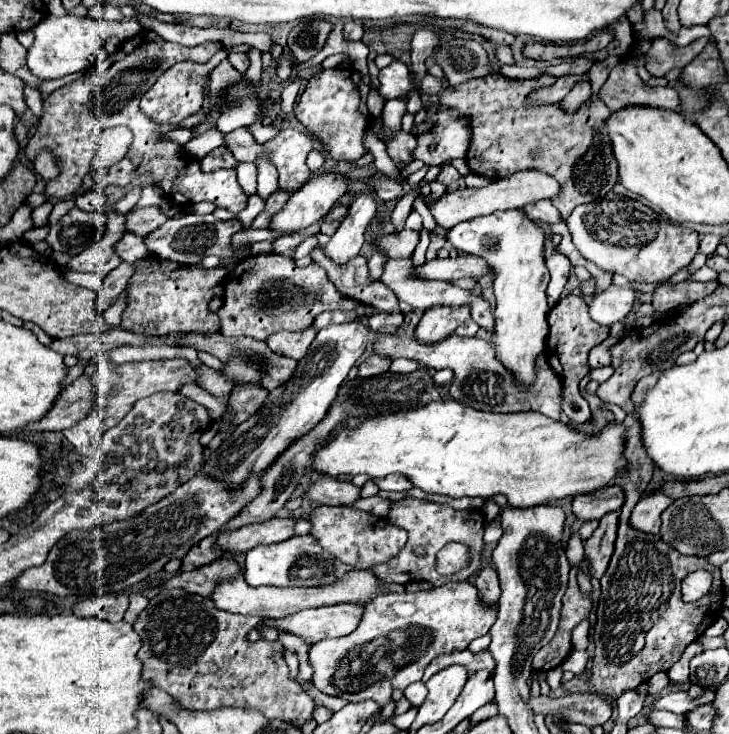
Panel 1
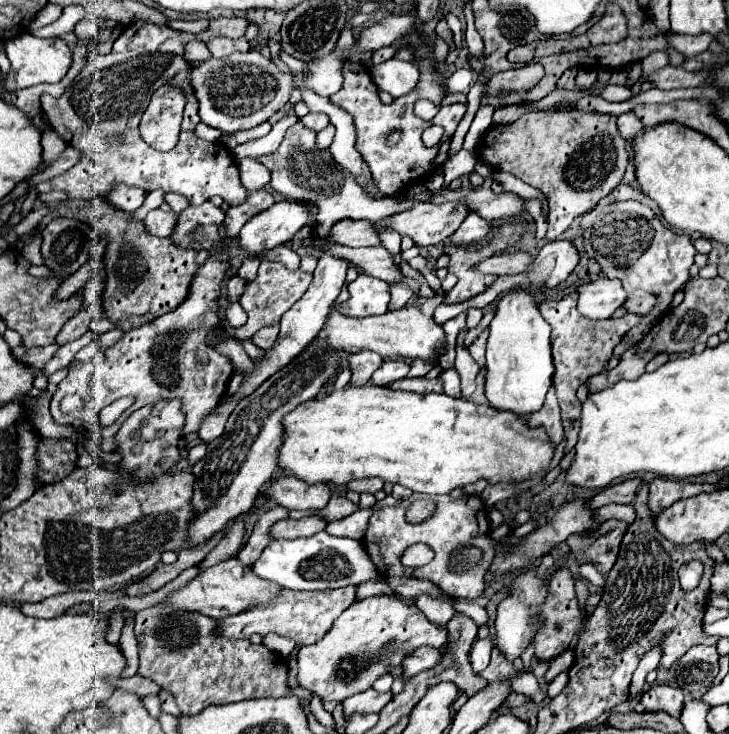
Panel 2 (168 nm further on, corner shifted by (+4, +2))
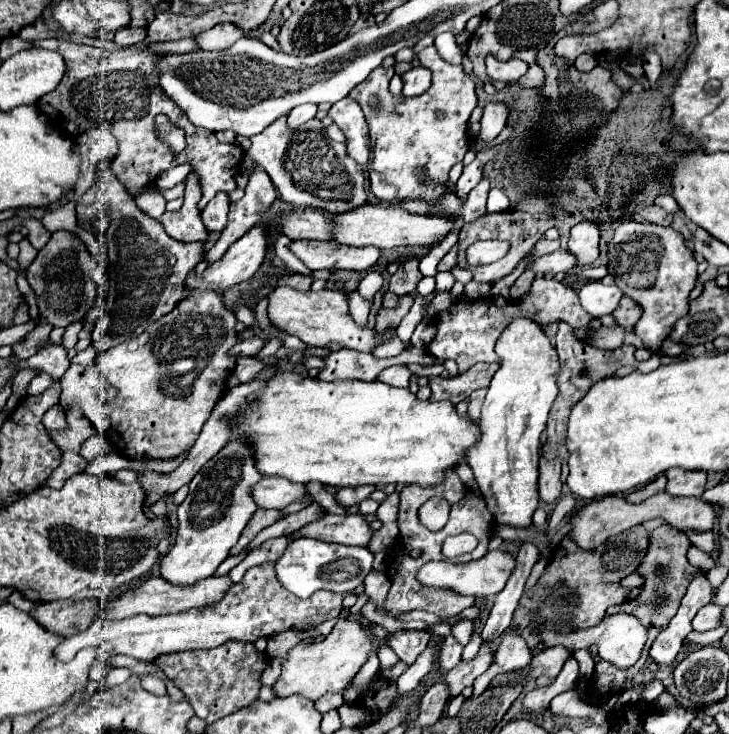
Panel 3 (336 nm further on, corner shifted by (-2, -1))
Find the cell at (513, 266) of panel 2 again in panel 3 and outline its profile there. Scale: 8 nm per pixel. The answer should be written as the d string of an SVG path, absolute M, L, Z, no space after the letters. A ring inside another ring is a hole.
M557 250L557 252L551 252L543 258L535 258L533 264L529 264L529 270L533 270L537 276L543 276L547 272L551 274L557 274L557 272L571 272L575 268L575 258L567 252L567 250Z

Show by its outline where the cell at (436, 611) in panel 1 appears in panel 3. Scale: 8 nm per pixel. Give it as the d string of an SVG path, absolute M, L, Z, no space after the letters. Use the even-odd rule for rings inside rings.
M339 620L329 636L321 642L313 644L297 644L289 652L289 660L283 664L283 672L273 686L277 696L291 696L299 694L309 700L319 700L329 692L345 692L349 682L361 670L361 666L369 660L371 654L377 654L383 644L389 644L389 634L379 638L375 634L375 622L361 624L357 620Z

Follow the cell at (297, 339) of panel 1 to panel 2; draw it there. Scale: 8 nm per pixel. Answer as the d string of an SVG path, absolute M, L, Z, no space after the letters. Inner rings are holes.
M265 327L265 329L257 331L257 333L251 337L251 341L253 341L259 349L271 347L271 345L275 343L275 339L277 339L277 331L279 331L279 327Z

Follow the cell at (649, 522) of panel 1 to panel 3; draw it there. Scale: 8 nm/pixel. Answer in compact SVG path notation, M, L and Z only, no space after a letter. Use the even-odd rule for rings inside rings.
M667 470L667 486L665 492L671 496L703 496L705 492L705 472L691 472L691 470Z

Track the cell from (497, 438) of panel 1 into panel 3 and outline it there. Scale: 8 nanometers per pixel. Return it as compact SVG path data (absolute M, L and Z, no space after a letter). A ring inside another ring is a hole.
M279 372L275 374L267 388L263 390L263 394L259 392L257 396L251 398L253 404L243 412L243 416L239 418L237 426L235 426L235 438L247 438L253 446L255 446L255 460L257 460L257 468L265 474L265 476L283 476L291 482L321 482L325 486L333 486L333 488L345 488L345 486L337 486L337 484L419 484L419 486L439 486L439 482L443 482L443 476L447 476L447 470L453 470L459 462L465 460L467 450L479 442L479 424L475 420L471 420L469 416L459 416L455 406L451 402L431 402L431 400L419 400L409 388L393 388L387 386L379 380L373 382L363 382L363 380L337 380L337 382L321 382L321 380L311 380L311 378L303 378L299 374L293 372Z

